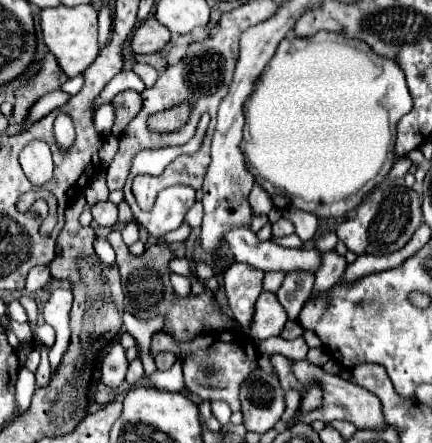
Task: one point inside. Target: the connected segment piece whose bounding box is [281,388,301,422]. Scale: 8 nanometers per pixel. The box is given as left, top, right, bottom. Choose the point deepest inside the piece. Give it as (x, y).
(292, 397)

